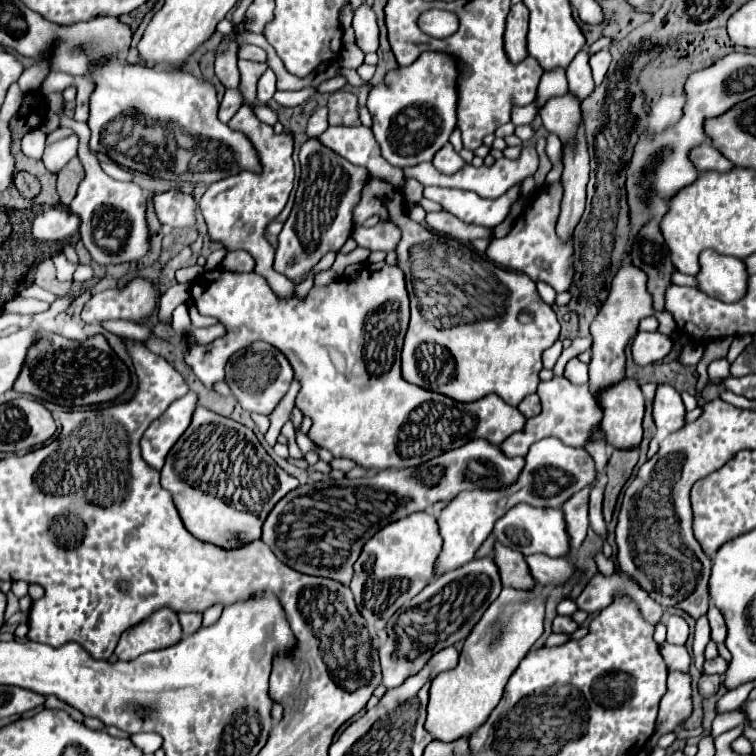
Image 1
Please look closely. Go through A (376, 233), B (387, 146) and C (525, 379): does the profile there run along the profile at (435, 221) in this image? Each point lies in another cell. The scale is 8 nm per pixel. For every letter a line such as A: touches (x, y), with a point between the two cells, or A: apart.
A: apart
B: apart
C: touches (445, 236)

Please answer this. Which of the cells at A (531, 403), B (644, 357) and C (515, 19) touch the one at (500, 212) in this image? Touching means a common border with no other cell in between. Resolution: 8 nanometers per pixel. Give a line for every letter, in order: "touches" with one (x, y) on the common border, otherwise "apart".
A: apart
B: apart
C: apart

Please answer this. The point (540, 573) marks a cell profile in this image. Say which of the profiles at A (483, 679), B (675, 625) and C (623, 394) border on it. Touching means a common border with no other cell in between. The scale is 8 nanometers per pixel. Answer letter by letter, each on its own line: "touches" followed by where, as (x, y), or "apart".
A: touches (542, 584)
B: apart
C: apart

